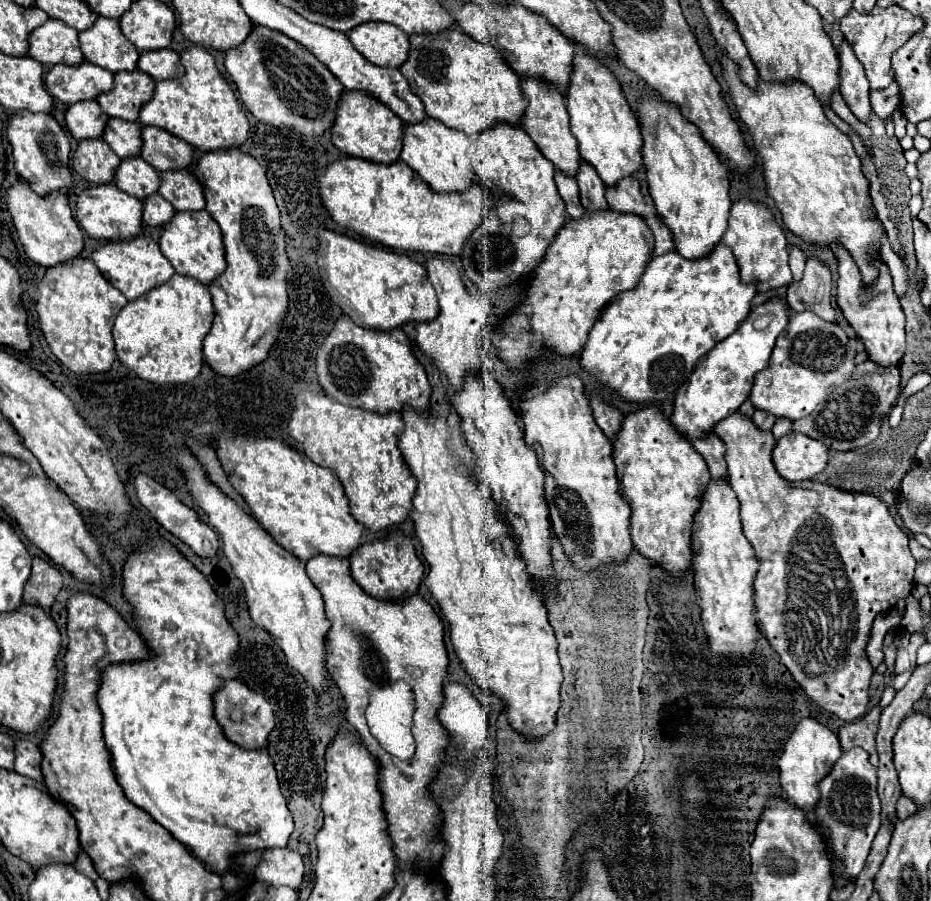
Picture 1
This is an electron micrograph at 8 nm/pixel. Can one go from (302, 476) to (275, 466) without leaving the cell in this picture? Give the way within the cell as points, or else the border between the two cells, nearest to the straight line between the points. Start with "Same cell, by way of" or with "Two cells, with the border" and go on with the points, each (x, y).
Same cell, by way of (289, 468)

